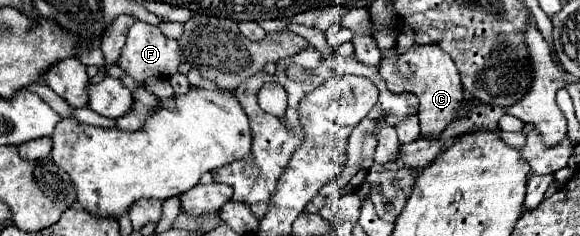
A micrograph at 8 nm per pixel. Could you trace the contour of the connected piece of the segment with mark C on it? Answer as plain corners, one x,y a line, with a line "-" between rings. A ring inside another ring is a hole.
415,45
405,55
391,53
383,57
379,73
385,79
391,93
413,93
419,97
421,107
417,117
421,125
421,135
425,139
439,139
447,125
463,115
465,95
457,67
453,65
453,61
449,61
449,57
445,57
445,53
441,53
441,49
437,49
437,45
423,45
421,49
417,49

